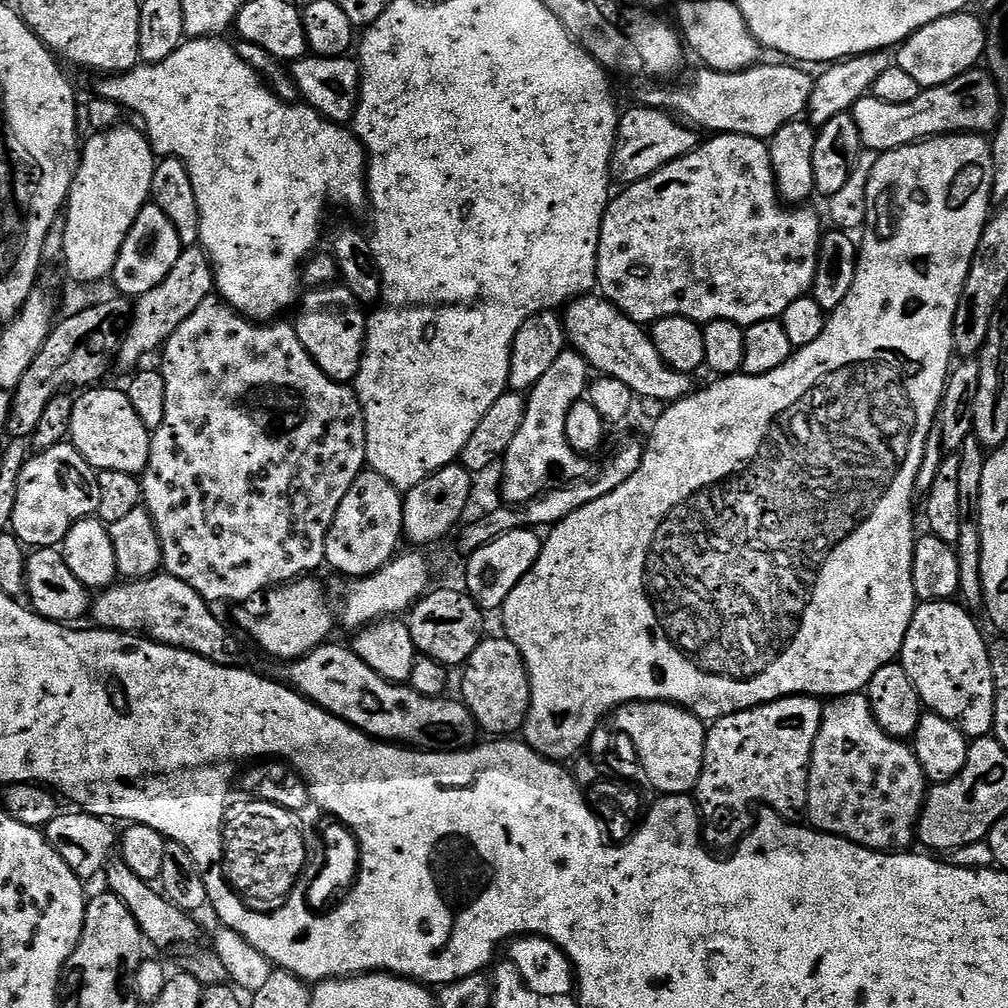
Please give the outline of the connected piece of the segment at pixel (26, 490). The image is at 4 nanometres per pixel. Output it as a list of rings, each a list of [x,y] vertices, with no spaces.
[[[65,442],[45,452],[29,455],[22,466],[10,531],[29,549],[54,548],[63,545],[66,534],[70,534],[70,526],[95,517],[97,510],[97,469],[88,465],[71,442]]]

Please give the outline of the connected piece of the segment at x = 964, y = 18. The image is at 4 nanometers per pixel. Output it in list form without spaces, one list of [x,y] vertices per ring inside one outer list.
[[[968,10],[955,12],[952,16],[938,18],[919,28],[899,45],[894,56],[895,67],[906,70],[906,74],[910,74],[910,78],[914,78],[921,89],[942,86],[950,82],[950,78],[958,78],[958,74],[973,71],[985,55],[988,33],[985,21],[980,21],[972,14]]]

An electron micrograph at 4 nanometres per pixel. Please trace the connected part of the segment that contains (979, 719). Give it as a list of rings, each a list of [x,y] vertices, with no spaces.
[[[930,600],[917,603],[916,613],[910,622],[910,630],[906,630],[906,638],[904,639],[904,645],[900,651],[898,660],[899,663],[904,665],[906,674],[910,674],[910,678],[920,695],[921,705],[927,711],[938,714],[942,718],[946,718],[950,722],[957,724],[963,730],[965,736],[975,738],[978,736],[987,736],[993,731],[996,722],[996,683],[992,677],[992,663],[988,657],[989,641],[987,639],[984,641],[984,636],[980,633],[980,628],[976,625],[976,620],[971,615],[975,616],[963,603],[953,602],[952,600]]]

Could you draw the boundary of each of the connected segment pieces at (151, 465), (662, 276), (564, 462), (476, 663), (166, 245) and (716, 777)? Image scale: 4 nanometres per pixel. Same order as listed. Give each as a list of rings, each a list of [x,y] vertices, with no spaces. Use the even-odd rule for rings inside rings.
[[[213,294],[206,298],[206,302],[202,302],[202,306],[198,306],[198,310],[194,310],[194,314],[190,314],[190,318],[186,318],[186,322],[182,322],[182,326],[178,326],[178,330],[174,330],[174,334],[164,343],[162,349],[162,355],[164,355],[162,371],[164,381],[166,382],[166,418],[162,418],[162,426],[158,426],[158,430],[152,433],[150,458],[148,459],[147,468],[142,473],[142,504],[143,507],[148,509],[150,518],[154,522],[154,526],[158,532],[158,538],[162,546],[162,558],[164,559],[162,565],[163,571],[169,576],[186,582],[186,586],[198,590],[201,598],[213,606],[224,604],[227,600],[243,602],[249,600],[251,596],[258,596],[261,592],[268,591],[269,588],[275,588],[281,584],[288,583],[290,580],[299,580],[307,577],[309,574],[315,573],[315,568],[321,567],[324,564],[326,534],[334,522],[334,514],[338,514],[338,506],[342,506],[342,498],[346,498],[346,490],[350,490],[350,486],[360,477],[361,472],[365,471],[366,468],[366,461],[368,459],[368,455],[366,454],[366,426],[364,425],[364,412],[360,408],[360,399],[356,397],[355,391],[349,385],[339,384],[337,380],[331,380],[315,364],[310,358],[310,354],[302,346],[296,329],[291,323],[280,323],[284,322],[257,322],[249,320],[242,313],[234,311],[226,301],[220,299],[219,295]]]
[[[742,134],[713,135],[708,141],[697,143],[696,149],[674,162],[670,162],[662,170],[636,184],[629,184],[623,189],[620,197],[609,203],[604,211],[604,221],[600,227],[600,241],[598,242],[598,266],[596,267],[596,282],[599,295],[610,301],[619,312],[624,312],[635,324],[651,326],[657,320],[681,316],[695,320],[703,326],[712,320],[725,320],[741,326],[757,324],[763,320],[775,320],[783,317],[786,306],[790,302],[798,302],[798,298],[809,295],[812,291],[814,274],[820,257],[820,216],[812,206],[792,207],[780,199],[780,192],[776,189],[774,170],[770,162],[767,143],[761,142],[753,136]]]
[[[566,350],[558,354],[550,370],[546,370],[546,374],[542,374],[527,393],[526,418],[522,418],[522,426],[518,434],[514,434],[514,442],[510,442],[502,461],[504,477],[500,480],[500,488],[509,505],[529,504],[544,492],[573,484],[589,475],[590,464],[584,461],[587,459],[566,442],[566,414],[570,414],[570,406],[574,406],[574,402],[585,399],[589,383],[590,369],[582,354]]]
[[[507,638],[488,639],[481,639],[474,654],[470,654],[467,664],[463,665],[464,681],[460,684],[459,695],[462,703],[472,711],[481,733],[489,732],[487,735],[492,738],[508,738],[524,727],[528,708],[532,705],[532,687],[518,646]]]
[[[151,202],[134,218],[134,226],[130,226],[130,234],[126,234],[126,242],[122,242],[122,250],[118,254],[114,281],[121,297],[139,298],[146,295],[154,286],[158,286],[174,270],[174,262],[178,262],[182,245],[178,238],[178,230],[174,230],[170,218],[162,214],[158,205]]]
[[[785,696],[769,704],[735,712],[715,721],[707,729],[704,742],[704,768],[694,789],[705,829],[728,832],[732,828],[732,808],[764,804],[765,809],[785,818],[796,818],[808,807],[808,767],[812,764],[814,742],[824,717],[821,701],[815,696]]]

